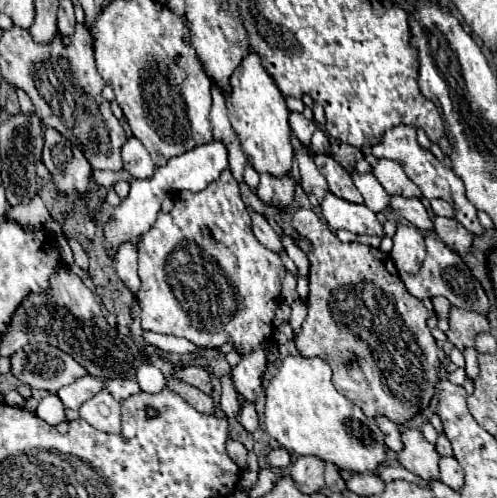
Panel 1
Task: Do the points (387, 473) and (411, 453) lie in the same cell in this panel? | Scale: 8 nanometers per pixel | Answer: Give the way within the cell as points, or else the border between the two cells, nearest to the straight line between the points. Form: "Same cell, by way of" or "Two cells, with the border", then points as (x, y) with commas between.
Two cells, with the border (400, 467), (409, 470), (412, 474), (415, 474), (419, 479), (424, 479), (425, 481), (427, 481)

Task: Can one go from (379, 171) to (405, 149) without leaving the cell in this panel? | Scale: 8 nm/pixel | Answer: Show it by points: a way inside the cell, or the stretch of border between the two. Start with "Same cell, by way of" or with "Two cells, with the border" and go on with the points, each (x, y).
Two cells, with the border (377, 159), (391, 158), (399, 162), (406, 176), (420, 188), (423, 197)

